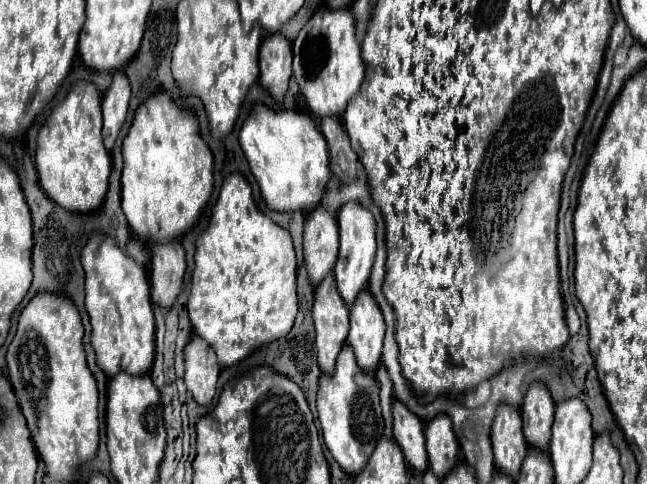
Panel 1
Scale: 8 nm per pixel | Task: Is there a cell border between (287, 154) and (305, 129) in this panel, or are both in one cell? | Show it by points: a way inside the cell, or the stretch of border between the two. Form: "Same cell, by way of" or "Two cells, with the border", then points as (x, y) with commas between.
Same cell, by way of (291, 137)

